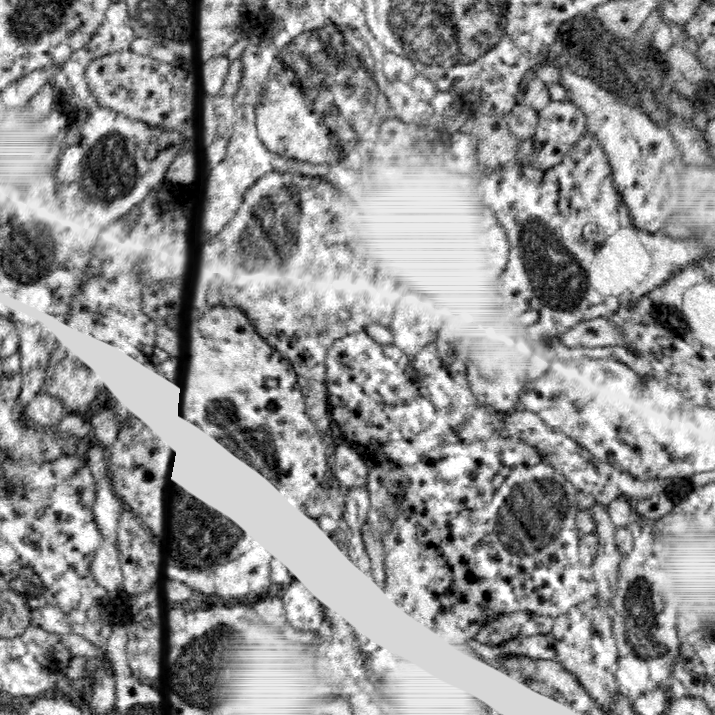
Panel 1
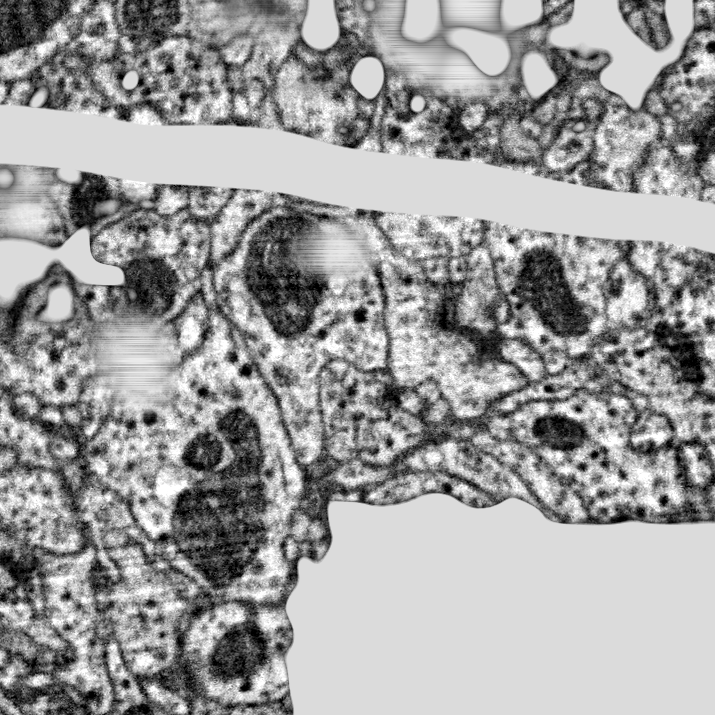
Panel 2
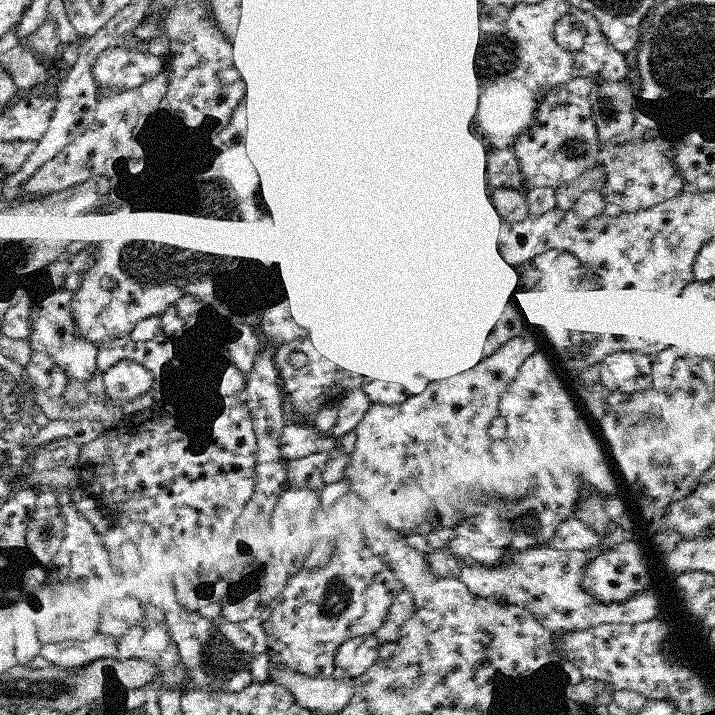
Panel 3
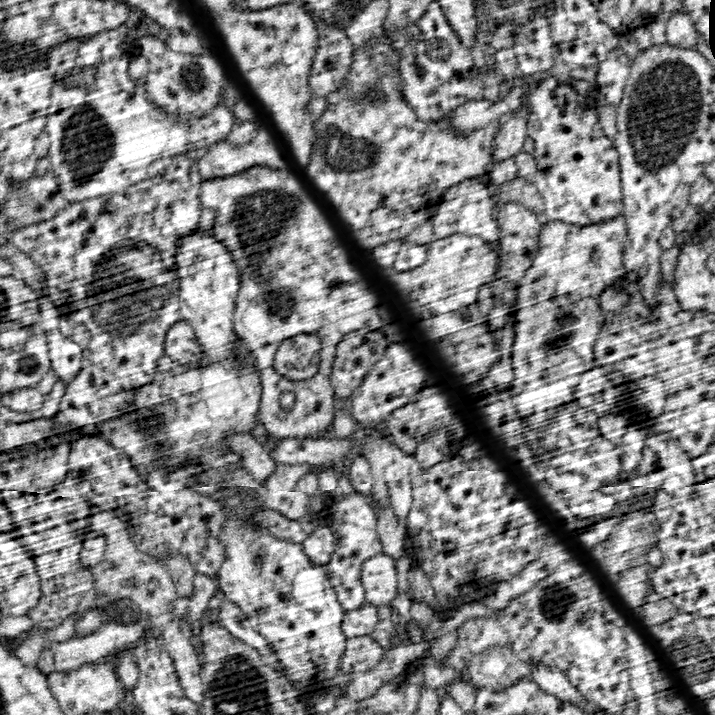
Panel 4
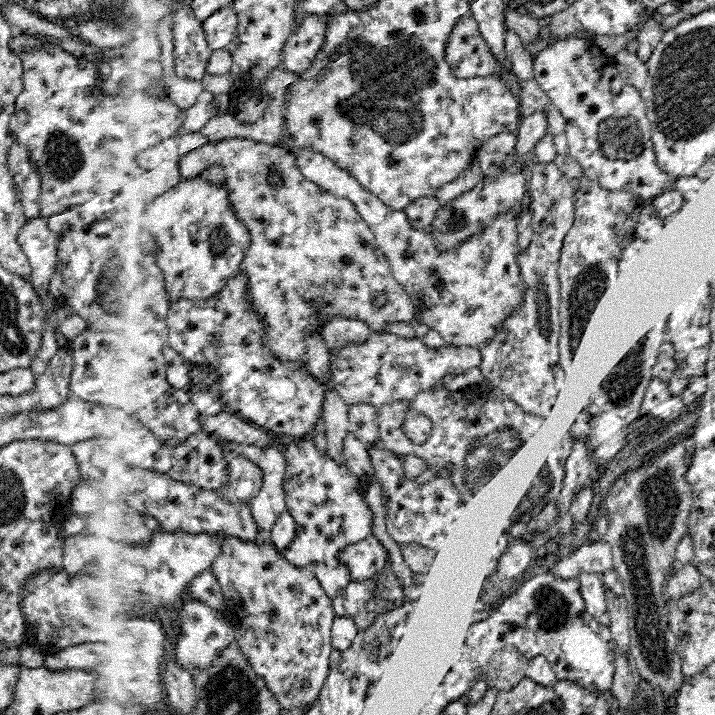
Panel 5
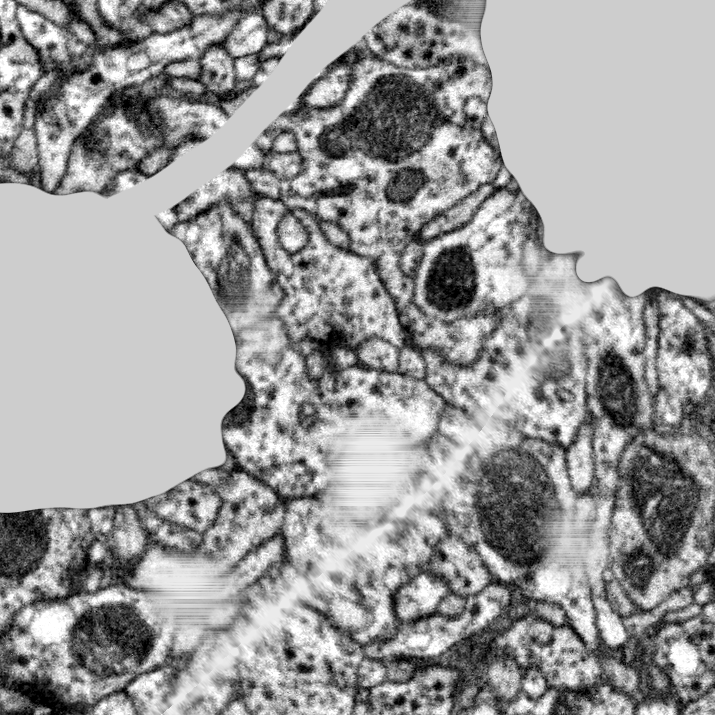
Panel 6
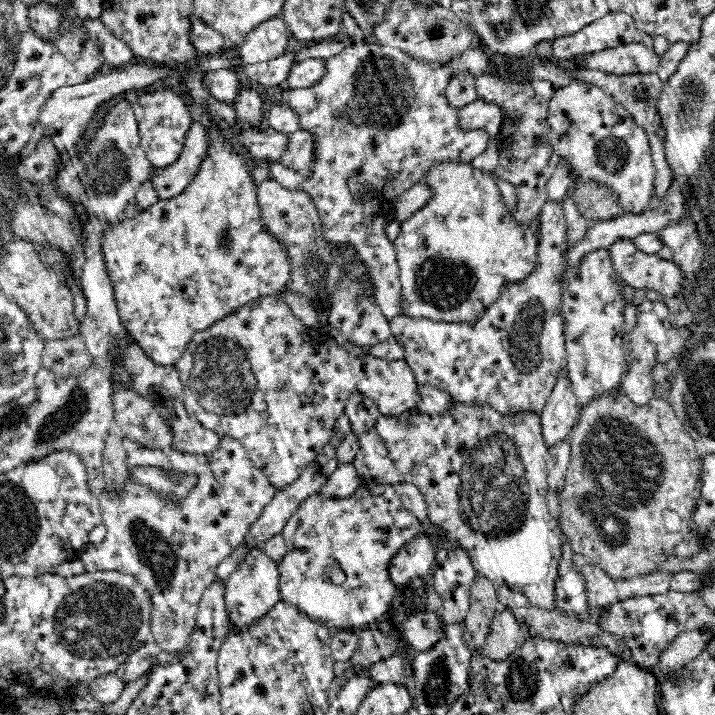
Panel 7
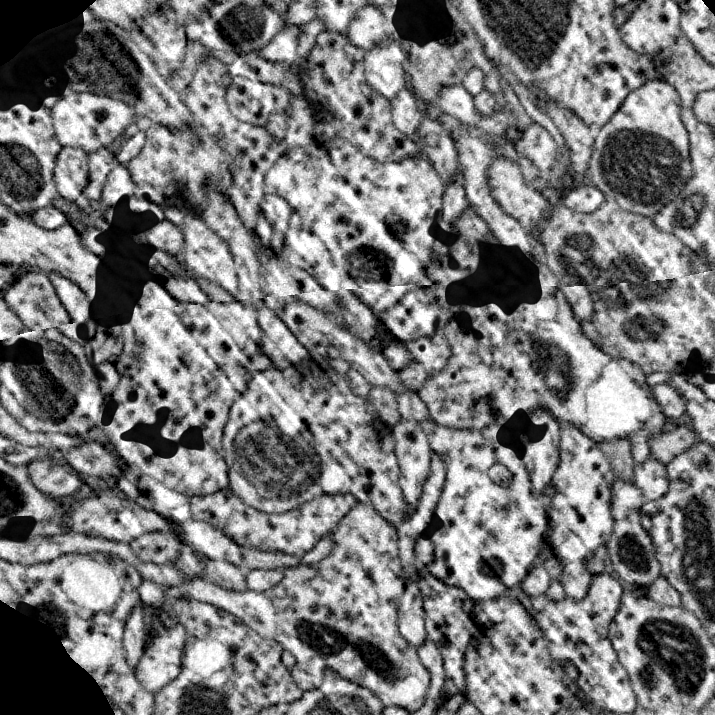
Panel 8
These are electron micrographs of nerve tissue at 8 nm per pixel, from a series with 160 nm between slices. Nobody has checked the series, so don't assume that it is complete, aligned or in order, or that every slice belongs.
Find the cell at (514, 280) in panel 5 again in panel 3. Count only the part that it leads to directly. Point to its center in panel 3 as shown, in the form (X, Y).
(555, 281)

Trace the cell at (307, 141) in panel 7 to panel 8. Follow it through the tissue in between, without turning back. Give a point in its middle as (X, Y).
(204, 252)

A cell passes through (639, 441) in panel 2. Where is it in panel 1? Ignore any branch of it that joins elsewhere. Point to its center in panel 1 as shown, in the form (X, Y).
(659, 396)

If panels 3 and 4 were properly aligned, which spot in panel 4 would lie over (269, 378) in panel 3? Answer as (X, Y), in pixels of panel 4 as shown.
(362, 436)

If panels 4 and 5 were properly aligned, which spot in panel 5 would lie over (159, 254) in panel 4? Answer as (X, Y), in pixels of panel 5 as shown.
(156, 228)

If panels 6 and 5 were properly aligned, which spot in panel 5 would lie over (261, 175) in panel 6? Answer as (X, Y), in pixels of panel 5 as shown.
(246, 123)

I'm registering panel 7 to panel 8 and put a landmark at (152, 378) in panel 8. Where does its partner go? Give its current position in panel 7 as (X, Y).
(176, 235)

